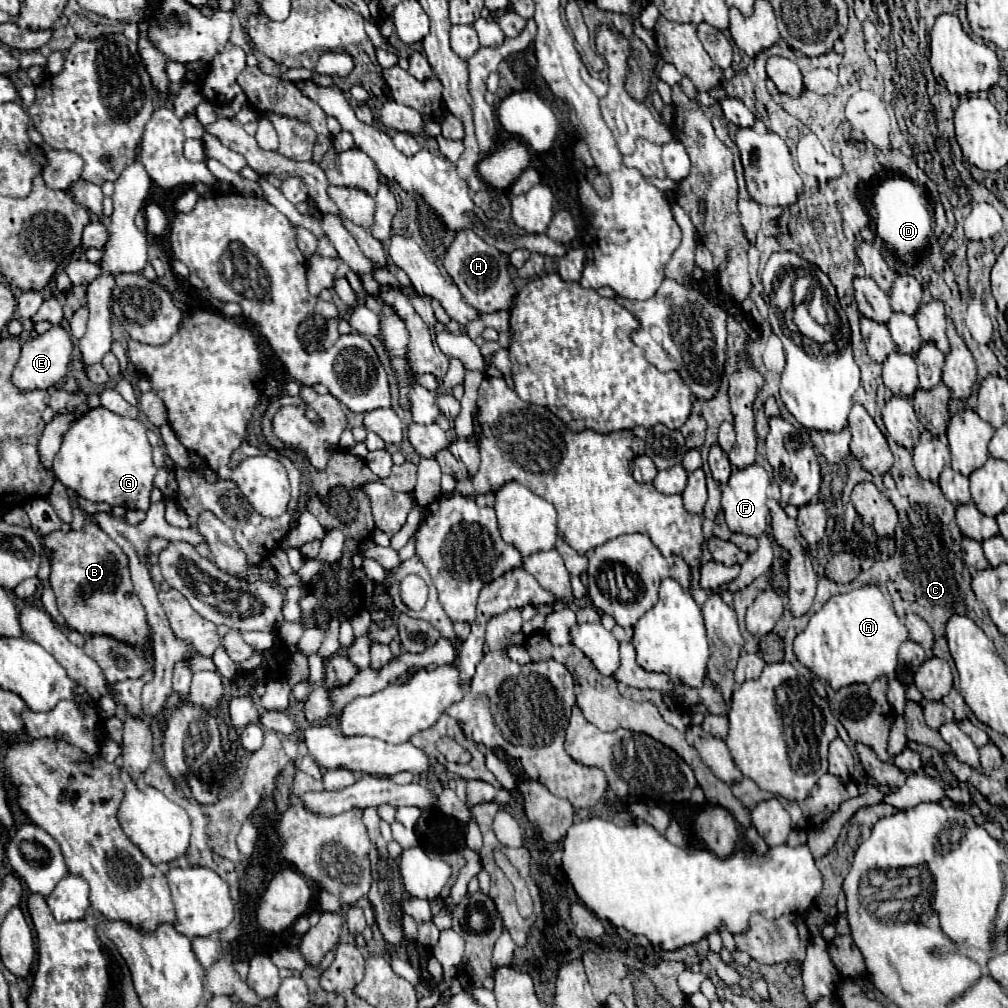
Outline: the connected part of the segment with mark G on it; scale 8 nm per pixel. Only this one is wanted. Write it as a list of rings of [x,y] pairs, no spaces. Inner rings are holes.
[[[99,407],[91,409],[71,425],[63,437],[59,453],[55,455],[53,471],[67,489],[89,501],[147,511],[157,467],[151,459],[151,443],[147,441],[145,427],[135,419]]]

